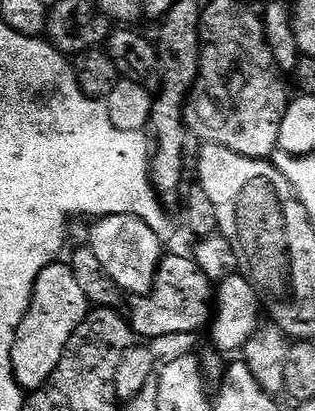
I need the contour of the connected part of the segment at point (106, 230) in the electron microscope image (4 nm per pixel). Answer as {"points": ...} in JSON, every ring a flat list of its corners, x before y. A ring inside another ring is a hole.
{"points":[[104,215,91,223,91,242,101,269,118,285,120,292,131,294,131,297,150,295,155,278,159,272,159,263,165,254,164,240,153,233,153,229,136,215]]}

